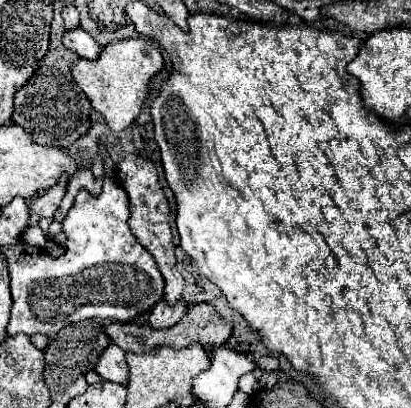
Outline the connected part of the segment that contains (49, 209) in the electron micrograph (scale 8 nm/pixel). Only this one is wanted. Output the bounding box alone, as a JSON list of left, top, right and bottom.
[31,174,69,226]

